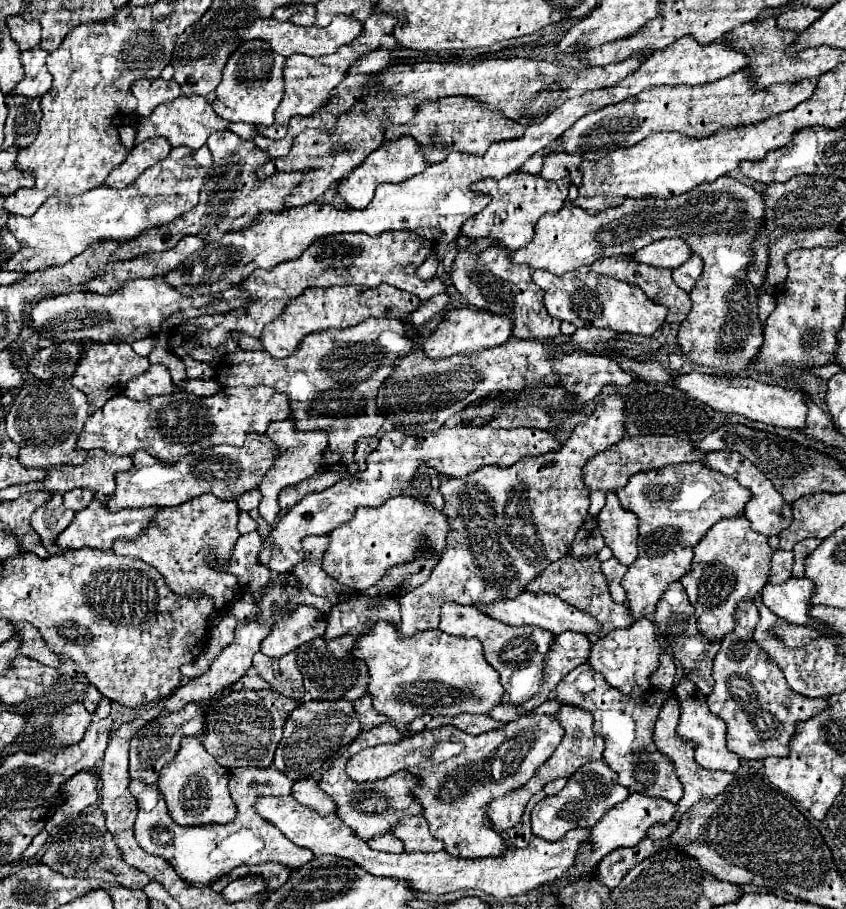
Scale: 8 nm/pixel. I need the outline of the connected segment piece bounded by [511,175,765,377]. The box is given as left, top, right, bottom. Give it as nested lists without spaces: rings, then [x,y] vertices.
[[[725,175],[723,179],[715,183],[703,183],[703,187],[695,187],[695,191],[689,191],[687,195],[679,195],[675,199],[655,199],[655,201],[653,199],[625,199],[625,203],[617,207],[609,207],[595,215],[583,211],[581,207],[573,203],[565,203],[559,213],[543,215],[537,221],[531,243],[511,253],[511,259],[513,263],[525,263],[531,269],[545,269],[553,275],[563,275],[579,267],[591,267],[595,261],[603,257],[631,255],[657,239],[679,235],[691,245],[693,253],[699,255],[705,263],[703,275],[699,277],[699,281],[689,293],[693,307],[677,333],[679,347],[691,363],[701,365],[711,373],[727,373],[727,377],[731,377],[737,371],[745,371],[749,361],[759,353],[763,345],[763,325],[757,317],[757,289],[747,279],[749,265],[755,259],[753,241],[757,237],[757,227],[761,223],[765,223],[763,193]]]

